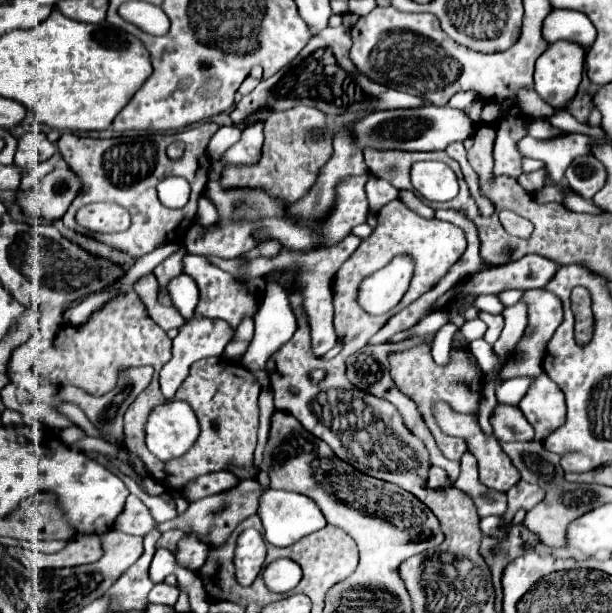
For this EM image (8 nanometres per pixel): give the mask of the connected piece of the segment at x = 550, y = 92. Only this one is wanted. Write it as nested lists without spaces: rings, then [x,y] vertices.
[[[559,40],[539,56],[535,64],[535,92],[553,108],[567,104],[581,82],[585,48]]]

